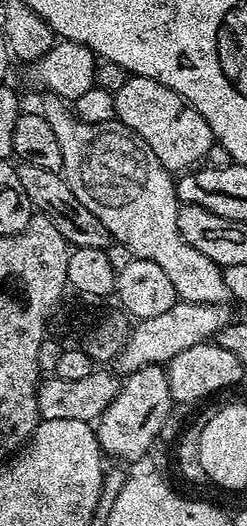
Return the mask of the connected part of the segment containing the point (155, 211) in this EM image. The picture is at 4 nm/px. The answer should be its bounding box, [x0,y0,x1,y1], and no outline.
[34,91,229,305]

